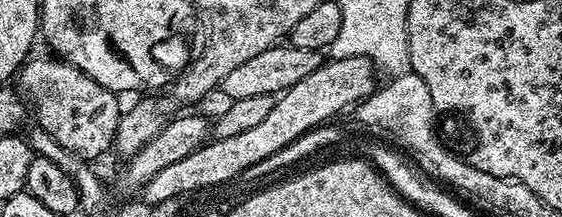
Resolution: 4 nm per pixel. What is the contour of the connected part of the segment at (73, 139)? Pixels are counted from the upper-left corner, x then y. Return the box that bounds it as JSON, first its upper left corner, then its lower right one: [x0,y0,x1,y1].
[16,58,123,161]

